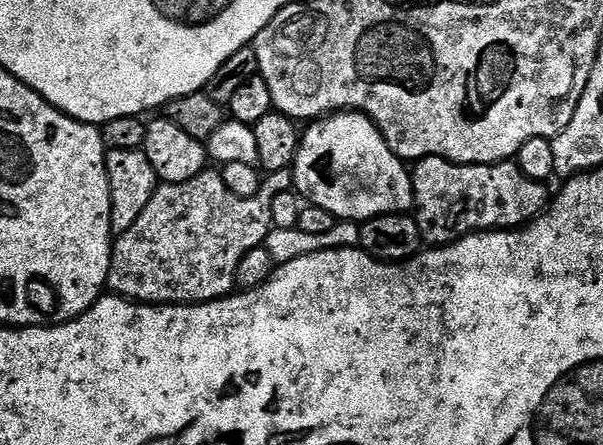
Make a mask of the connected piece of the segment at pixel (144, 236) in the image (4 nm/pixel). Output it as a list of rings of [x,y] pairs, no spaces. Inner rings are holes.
[[[205,168],[198,176],[185,182],[157,185],[150,204],[146,204],[146,208],[142,208],[142,216],[134,220],[134,228],[115,239],[107,289],[131,302],[158,306],[183,306],[227,298],[237,289],[238,268],[246,254],[265,245],[267,234],[273,230],[274,200],[282,192],[292,189],[291,169],[268,174],[261,181],[259,192],[252,198],[234,196],[234,192],[226,188],[220,173],[215,169],[212,171],[212,168]]]

